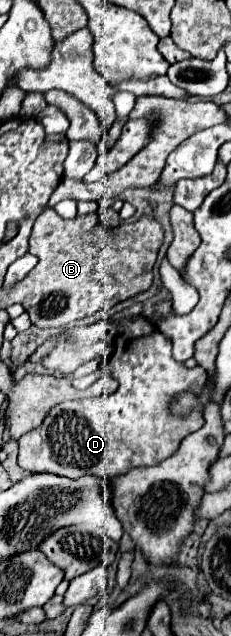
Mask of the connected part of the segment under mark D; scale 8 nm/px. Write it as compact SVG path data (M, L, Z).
M134 315L134 317L122 317L116 319L116 345L114 355L98 369L94 371L96 379L102 375L116 375L120 387L112 395L102 395L94 399L72 399L62 401L52 411L48 411L46 419L40 427L24 433L20 437L20 453L18 453L18 465L30 473L56 473L70 479L82 477L86 473L94 473L100 477L114 477L122 475L134 467L146 467L146 465L158 465L166 457L174 455L180 441L198 431L204 423L202 415L190 415L190 419L176 419L168 413L168 403L178 391L186 391L190 387L200 387L206 381L206 371L196 365L194 369L188 369L186 365L178 363L172 357L172 343L158 331L148 317Z

